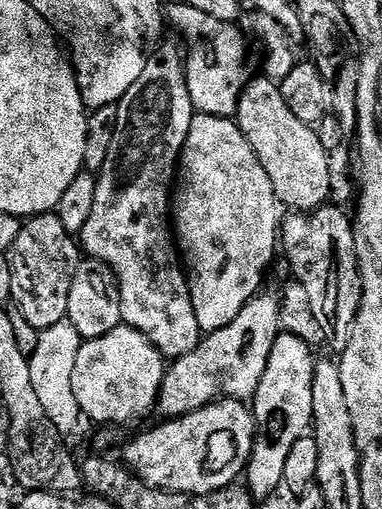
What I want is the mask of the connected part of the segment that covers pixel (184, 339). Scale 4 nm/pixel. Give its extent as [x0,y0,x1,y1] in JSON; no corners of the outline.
[79,44,202,359]

